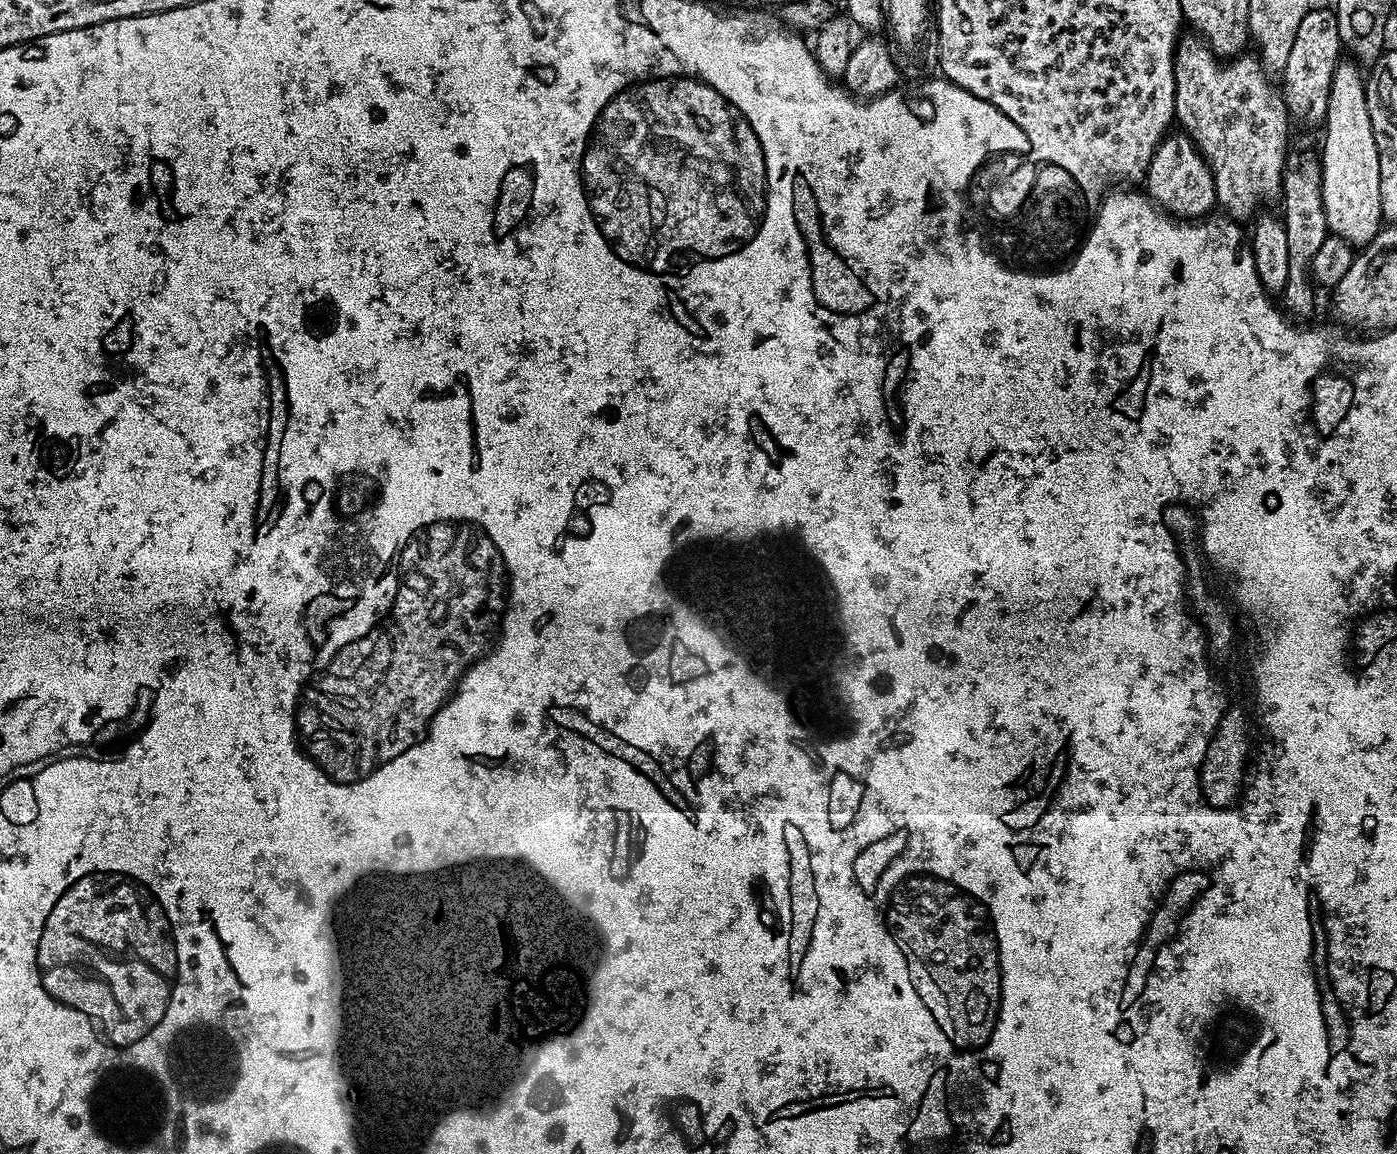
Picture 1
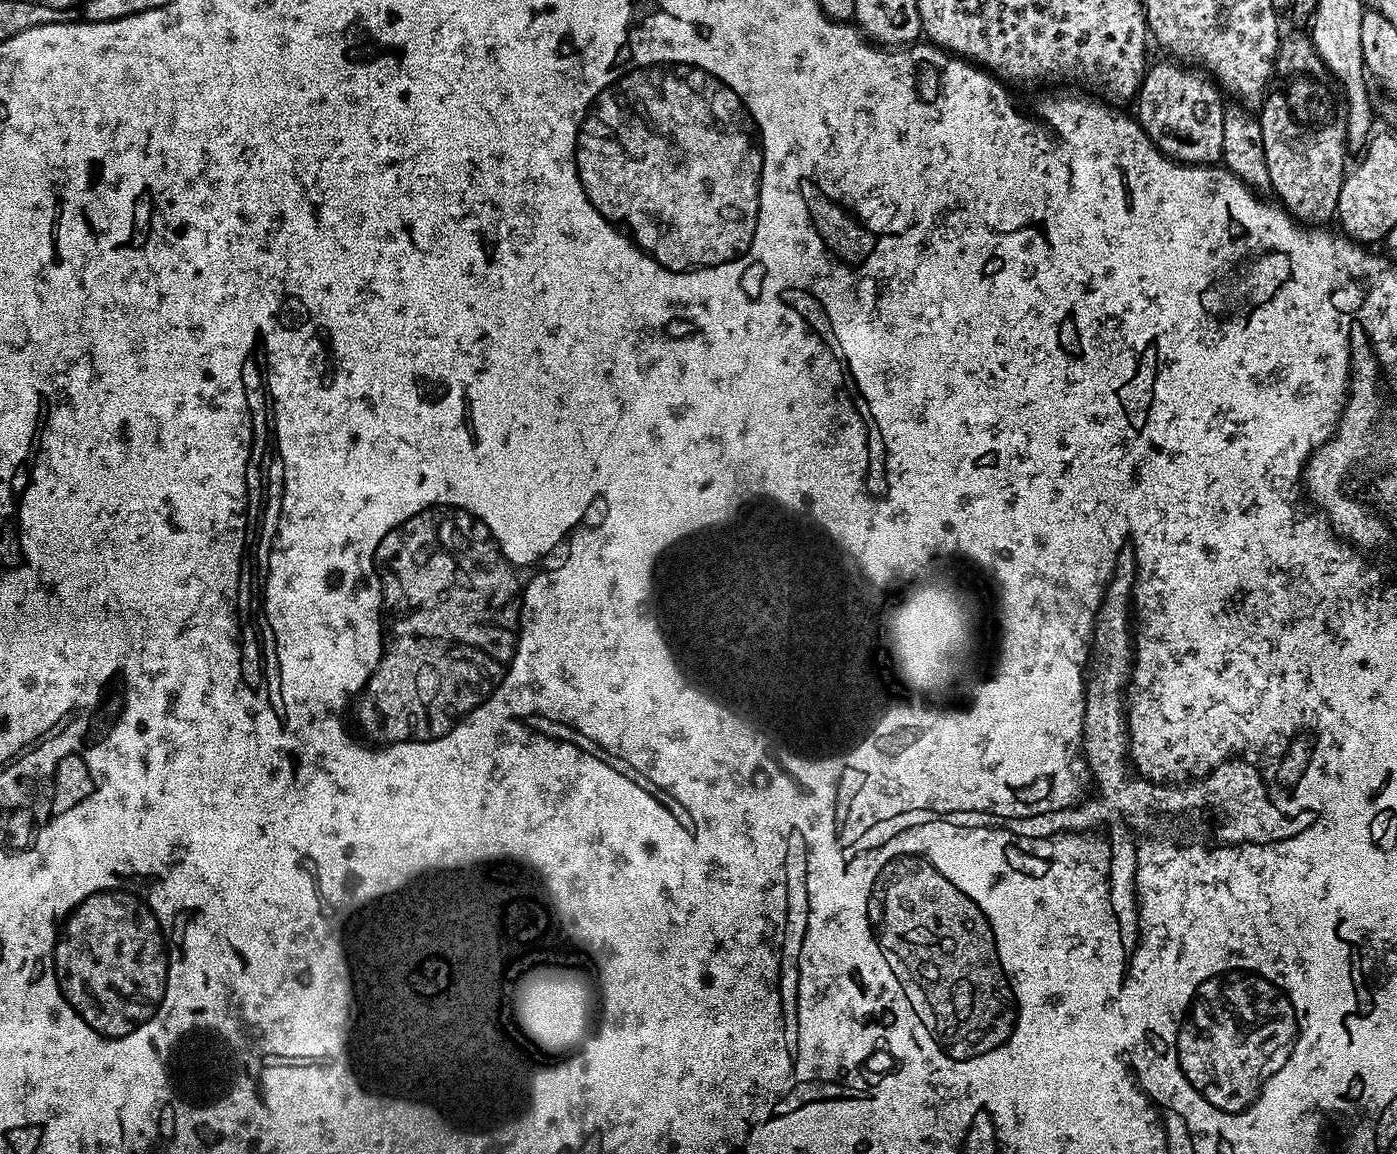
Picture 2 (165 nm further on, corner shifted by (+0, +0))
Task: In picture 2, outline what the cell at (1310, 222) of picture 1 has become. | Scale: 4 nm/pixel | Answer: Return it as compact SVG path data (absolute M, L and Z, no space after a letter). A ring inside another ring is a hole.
M1285 31L1281 35L1274 72L1276 77L1271 81L1264 102L1258 109L1262 143L1266 146L1266 170L1270 170L1271 191L1276 192L1275 199L1290 213L1292 219L1299 220L1305 226L1327 225L1327 220L1331 221L1336 214L1338 194L1342 194L1342 182L1346 175L1344 155L1350 152L1346 134L1348 104L1340 85L1332 77L1332 71L1317 54L1307 31Z

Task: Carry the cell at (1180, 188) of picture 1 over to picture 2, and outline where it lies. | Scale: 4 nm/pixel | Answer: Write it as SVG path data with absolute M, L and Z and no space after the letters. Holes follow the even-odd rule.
M1164 58L1161 64L1155 64L1145 71L1144 81L1140 83L1139 93L1134 100L1134 116L1140 121L1141 130L1156 143L1156 149L1163 156L1169 156L1179 164L1219 165L1222 160L1222 122L1226 100L1216 81L1207 72L1172 58Z

